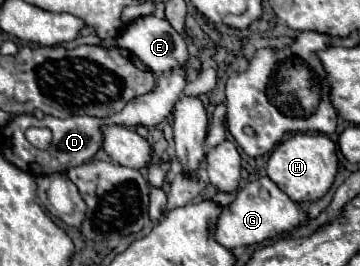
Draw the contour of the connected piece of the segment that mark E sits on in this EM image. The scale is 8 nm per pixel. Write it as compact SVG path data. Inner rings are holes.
M143 16L133 20L117 38L117 46L135 54L153 74L163 74L171 70L179 70L187 66L189 52L185 40L171 28L167 20L159 20L155 16Z

